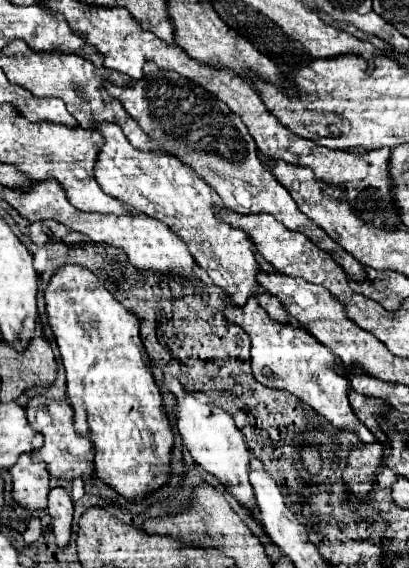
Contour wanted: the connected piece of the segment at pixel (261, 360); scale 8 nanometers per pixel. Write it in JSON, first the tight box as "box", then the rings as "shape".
{"box":[224,297,374,443],"shape":[[[252,297],[248,303],[240,307],[226,307],[224,317],[228,321],[238,323],[252,339],[252,375],[266,387],[286,389],[294,393],[302,403],[308,403],[316,413],[320,413],[326,421],[330,421],[336,429],[346,429],[356,433],[362,443],[374,443],[374,435],[366,425],[354,417],[354,411],[348,403],[348,377],[340,371],[338,359],[330,349],[318,343],[310,333],[292,325],[280,325],[270,321],[268,313],[258,305]]]}

